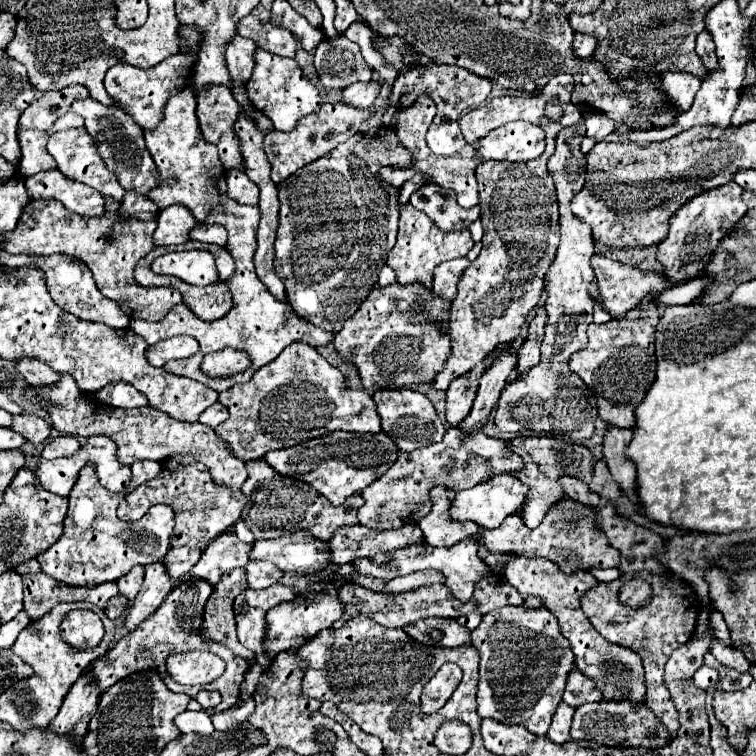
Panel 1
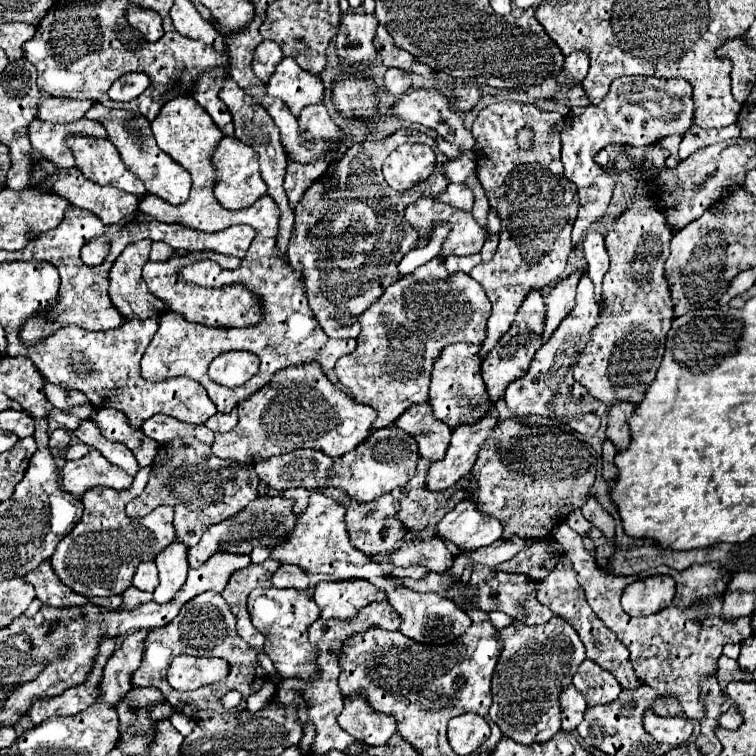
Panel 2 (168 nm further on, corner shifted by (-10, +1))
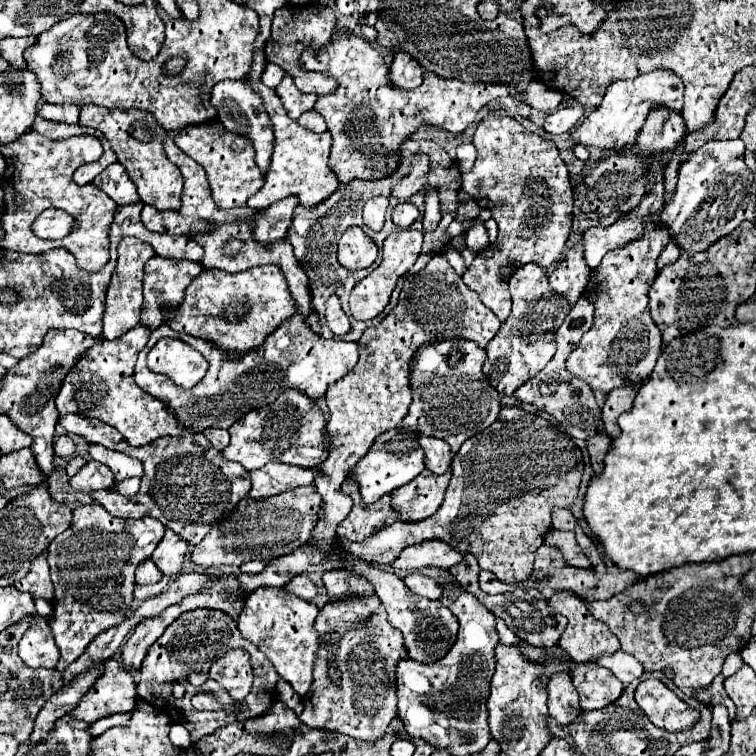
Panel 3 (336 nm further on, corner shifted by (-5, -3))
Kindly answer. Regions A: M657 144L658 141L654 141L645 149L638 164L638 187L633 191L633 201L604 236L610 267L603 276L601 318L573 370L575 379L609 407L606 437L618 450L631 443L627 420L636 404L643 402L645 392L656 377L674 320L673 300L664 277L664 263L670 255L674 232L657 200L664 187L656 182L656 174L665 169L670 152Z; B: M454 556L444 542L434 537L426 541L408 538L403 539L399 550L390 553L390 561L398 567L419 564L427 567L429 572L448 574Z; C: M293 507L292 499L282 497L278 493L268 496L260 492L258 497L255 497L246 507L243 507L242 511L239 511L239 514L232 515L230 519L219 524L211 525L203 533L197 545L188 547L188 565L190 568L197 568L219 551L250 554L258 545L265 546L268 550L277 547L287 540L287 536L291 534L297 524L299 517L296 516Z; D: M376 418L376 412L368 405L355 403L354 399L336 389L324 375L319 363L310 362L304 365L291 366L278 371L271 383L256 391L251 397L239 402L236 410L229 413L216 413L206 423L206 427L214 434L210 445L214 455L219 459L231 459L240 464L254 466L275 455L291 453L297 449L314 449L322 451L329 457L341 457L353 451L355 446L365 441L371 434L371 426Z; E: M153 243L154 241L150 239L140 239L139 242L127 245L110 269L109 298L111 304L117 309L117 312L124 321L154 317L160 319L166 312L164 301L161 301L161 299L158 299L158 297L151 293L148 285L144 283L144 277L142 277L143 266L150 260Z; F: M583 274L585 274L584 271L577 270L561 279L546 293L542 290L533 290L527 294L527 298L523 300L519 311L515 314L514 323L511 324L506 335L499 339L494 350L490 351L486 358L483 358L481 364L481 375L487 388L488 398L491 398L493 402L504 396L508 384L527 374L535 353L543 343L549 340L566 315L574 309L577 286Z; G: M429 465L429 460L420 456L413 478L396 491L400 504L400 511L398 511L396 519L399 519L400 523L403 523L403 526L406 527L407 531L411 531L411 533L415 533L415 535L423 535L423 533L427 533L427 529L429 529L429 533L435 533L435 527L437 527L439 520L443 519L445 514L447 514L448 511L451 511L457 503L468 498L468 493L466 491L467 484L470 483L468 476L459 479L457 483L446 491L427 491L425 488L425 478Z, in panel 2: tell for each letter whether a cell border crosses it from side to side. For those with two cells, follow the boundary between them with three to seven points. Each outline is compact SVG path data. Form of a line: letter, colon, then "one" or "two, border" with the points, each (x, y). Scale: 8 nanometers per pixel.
A: two, border (636, 403), (631, 400), (619, 399), (608, 406)
B: one
C: one
D: two, border (236, 410), (236, 424), (227, 432), (217, 432), (214, 434)
E: one
F: two, border (545, 293), (543, 298), (545, 303), (545, 319), (540, 337), (542, 343)
G: one

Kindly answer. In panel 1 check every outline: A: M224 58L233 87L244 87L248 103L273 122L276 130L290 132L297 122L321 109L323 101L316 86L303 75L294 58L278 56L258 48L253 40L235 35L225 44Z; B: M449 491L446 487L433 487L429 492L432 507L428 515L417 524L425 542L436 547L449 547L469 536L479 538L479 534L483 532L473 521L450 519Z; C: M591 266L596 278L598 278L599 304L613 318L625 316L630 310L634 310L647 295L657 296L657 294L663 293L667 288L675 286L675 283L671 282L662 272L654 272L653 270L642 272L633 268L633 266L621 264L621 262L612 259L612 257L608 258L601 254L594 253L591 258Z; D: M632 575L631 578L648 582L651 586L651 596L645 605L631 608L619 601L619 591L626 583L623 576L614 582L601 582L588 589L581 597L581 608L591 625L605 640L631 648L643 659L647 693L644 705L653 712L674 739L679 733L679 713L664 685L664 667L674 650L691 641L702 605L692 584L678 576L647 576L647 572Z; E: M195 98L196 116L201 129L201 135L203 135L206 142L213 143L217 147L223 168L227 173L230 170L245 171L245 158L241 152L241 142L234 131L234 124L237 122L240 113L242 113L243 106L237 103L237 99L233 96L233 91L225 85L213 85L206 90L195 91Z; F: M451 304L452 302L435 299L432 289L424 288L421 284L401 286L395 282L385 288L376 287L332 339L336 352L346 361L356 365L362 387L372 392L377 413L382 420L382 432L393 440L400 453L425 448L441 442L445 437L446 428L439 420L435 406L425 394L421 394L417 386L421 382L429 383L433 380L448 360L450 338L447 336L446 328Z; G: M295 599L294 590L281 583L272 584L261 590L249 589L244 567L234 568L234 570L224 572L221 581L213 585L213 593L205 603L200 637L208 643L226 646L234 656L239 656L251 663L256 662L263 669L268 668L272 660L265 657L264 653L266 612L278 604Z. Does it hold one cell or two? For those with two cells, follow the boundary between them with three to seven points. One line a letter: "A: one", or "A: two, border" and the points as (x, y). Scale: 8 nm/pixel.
A: two, border (258, 48), (252, 55), (253, 66), (251, 75), (244, 82), (244, 86)
B: one
C: one
D: one
E: one
F: two, border (416, 387), (380, 388), (372, 392)
G: two, border (248, 587), (234, 599), (232, 610), (236, 638), (253, 653), (255, 661)

